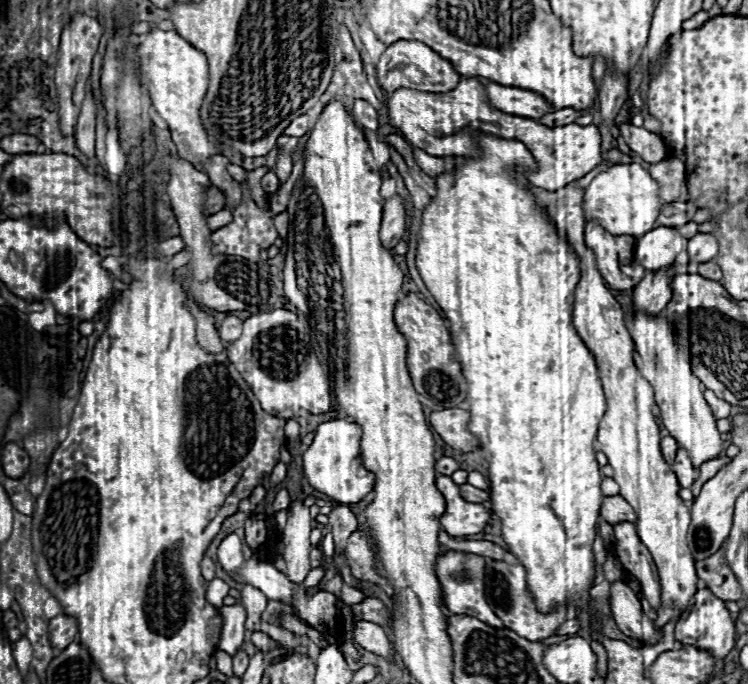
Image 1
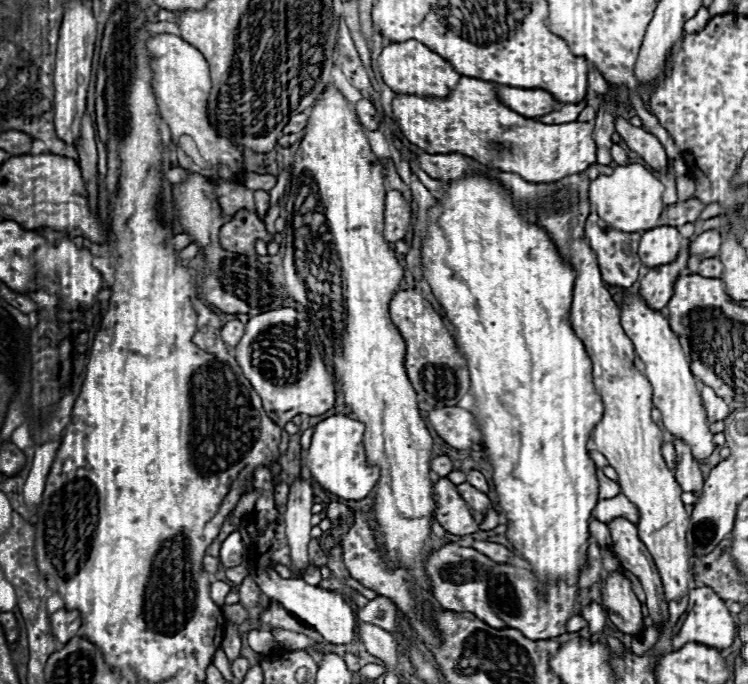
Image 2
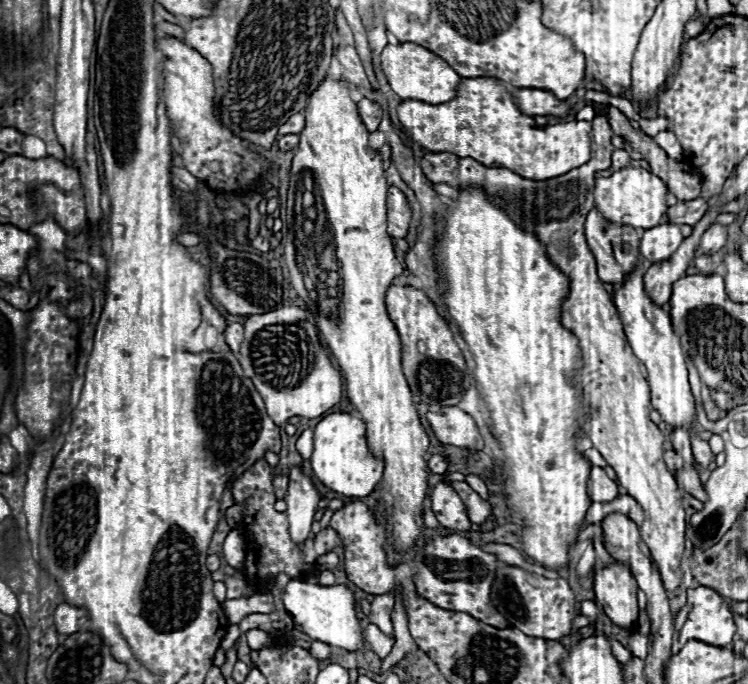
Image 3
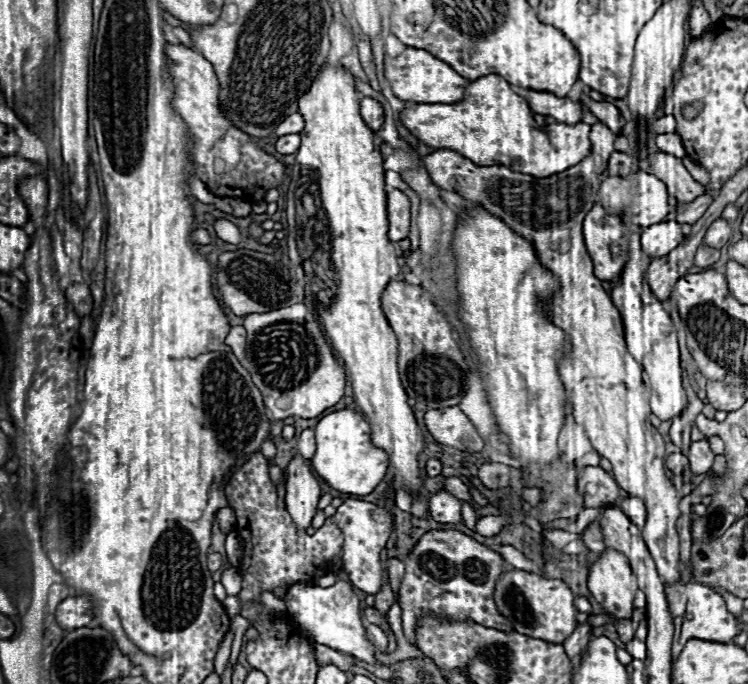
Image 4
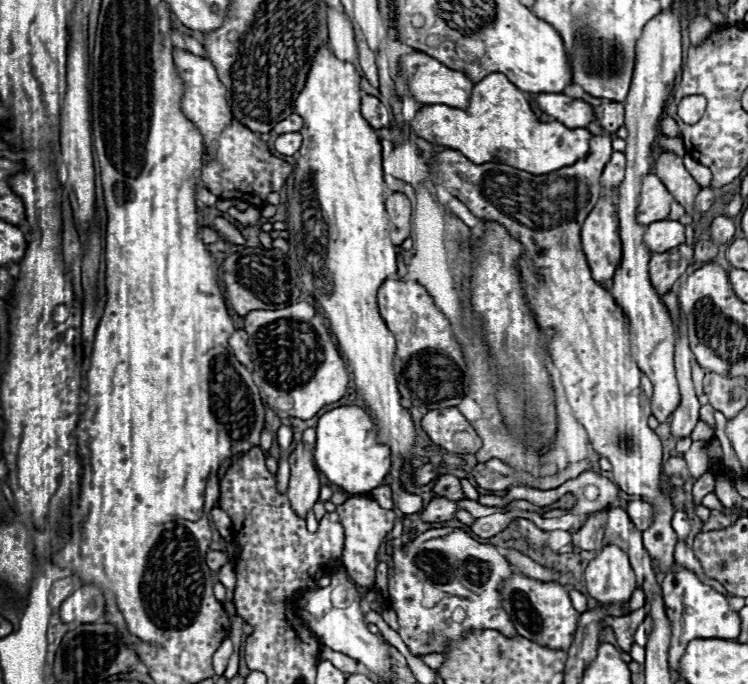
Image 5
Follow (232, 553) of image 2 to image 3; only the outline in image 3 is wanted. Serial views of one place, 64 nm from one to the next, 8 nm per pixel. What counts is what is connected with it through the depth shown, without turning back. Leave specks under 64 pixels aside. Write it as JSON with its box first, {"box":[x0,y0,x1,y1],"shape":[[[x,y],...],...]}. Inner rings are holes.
{"box":[222,530,246,568],"shape":[[[232,530],[222,546],[222,556],[226,560],[228,566],[240,568],[244,564],[244,556],[246,556],[246,544],[244,544],[244,536],[238,530]]]}

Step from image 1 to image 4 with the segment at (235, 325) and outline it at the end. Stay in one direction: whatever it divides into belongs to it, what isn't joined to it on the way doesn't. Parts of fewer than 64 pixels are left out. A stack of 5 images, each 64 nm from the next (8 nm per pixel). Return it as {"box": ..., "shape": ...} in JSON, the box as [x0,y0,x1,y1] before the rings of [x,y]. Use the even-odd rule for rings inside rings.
{"box":[226,326,246,354],"shape":[[[232,326],[226,336],[226,344],[232,348],[232,352],[244,354],[244,342],[246,342],[246,330],[242,326]]]}

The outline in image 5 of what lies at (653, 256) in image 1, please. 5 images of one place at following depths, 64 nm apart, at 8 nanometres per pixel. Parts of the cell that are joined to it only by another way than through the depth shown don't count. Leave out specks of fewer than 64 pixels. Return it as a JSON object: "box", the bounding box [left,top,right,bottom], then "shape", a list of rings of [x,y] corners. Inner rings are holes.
{"box":[644,220,684,254],"shape":[[[660,220],[646,226],[644,244],[650,248],[652,254],[668,252],[684,242],[684,226],[676,220]]]}

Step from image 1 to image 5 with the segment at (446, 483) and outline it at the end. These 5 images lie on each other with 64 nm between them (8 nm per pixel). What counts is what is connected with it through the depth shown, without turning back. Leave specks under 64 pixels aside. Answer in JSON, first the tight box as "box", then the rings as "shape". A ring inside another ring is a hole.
{"box":[420,496,456,522],"shape":[[[436,496],[430,500],[430,504],[422,510],[420,518],[424,522],[448,522],[448,520],[454,520],[454,514],[456,514],[456,502],[454,500],[448,500],[444,496]]]}

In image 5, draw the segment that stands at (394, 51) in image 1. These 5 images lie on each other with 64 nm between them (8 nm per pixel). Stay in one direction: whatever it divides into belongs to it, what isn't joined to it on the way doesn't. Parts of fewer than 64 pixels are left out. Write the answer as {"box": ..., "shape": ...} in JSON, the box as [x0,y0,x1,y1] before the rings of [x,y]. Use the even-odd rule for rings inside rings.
{"box":[398,52,474,108],"shape":[[[424,52],[402,54],[398,60],[398,78],[402,78],[402,82],[404,82],[404,92],[400,96],[404,96],[408,92],[416,102],[446,104],[446,106],[454,106],[454,108],[468,106],[470,92],[474,86],[474,82],[468,80],[464,74],[444,66],[442,62],[438,62],[436,58],[424,54]]]}

